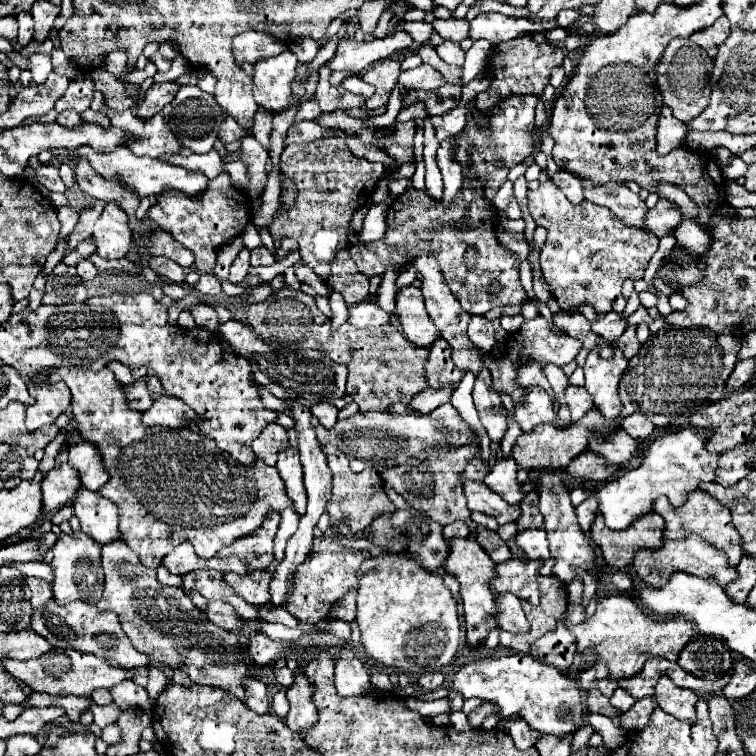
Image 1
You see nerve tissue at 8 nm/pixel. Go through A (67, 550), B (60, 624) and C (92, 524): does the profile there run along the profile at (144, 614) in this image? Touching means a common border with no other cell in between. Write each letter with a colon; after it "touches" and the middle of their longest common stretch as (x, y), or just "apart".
A: touches (103, 575)
B: touches (123, 629)
C: touches (110, 543)

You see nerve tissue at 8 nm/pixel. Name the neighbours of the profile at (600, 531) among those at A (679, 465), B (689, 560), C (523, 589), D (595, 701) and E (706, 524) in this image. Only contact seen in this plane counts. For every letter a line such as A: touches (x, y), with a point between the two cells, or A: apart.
A: touches (625, 527)
B: touches (645, 548)
C: apart
D: apart
E: touches (663, 520)

